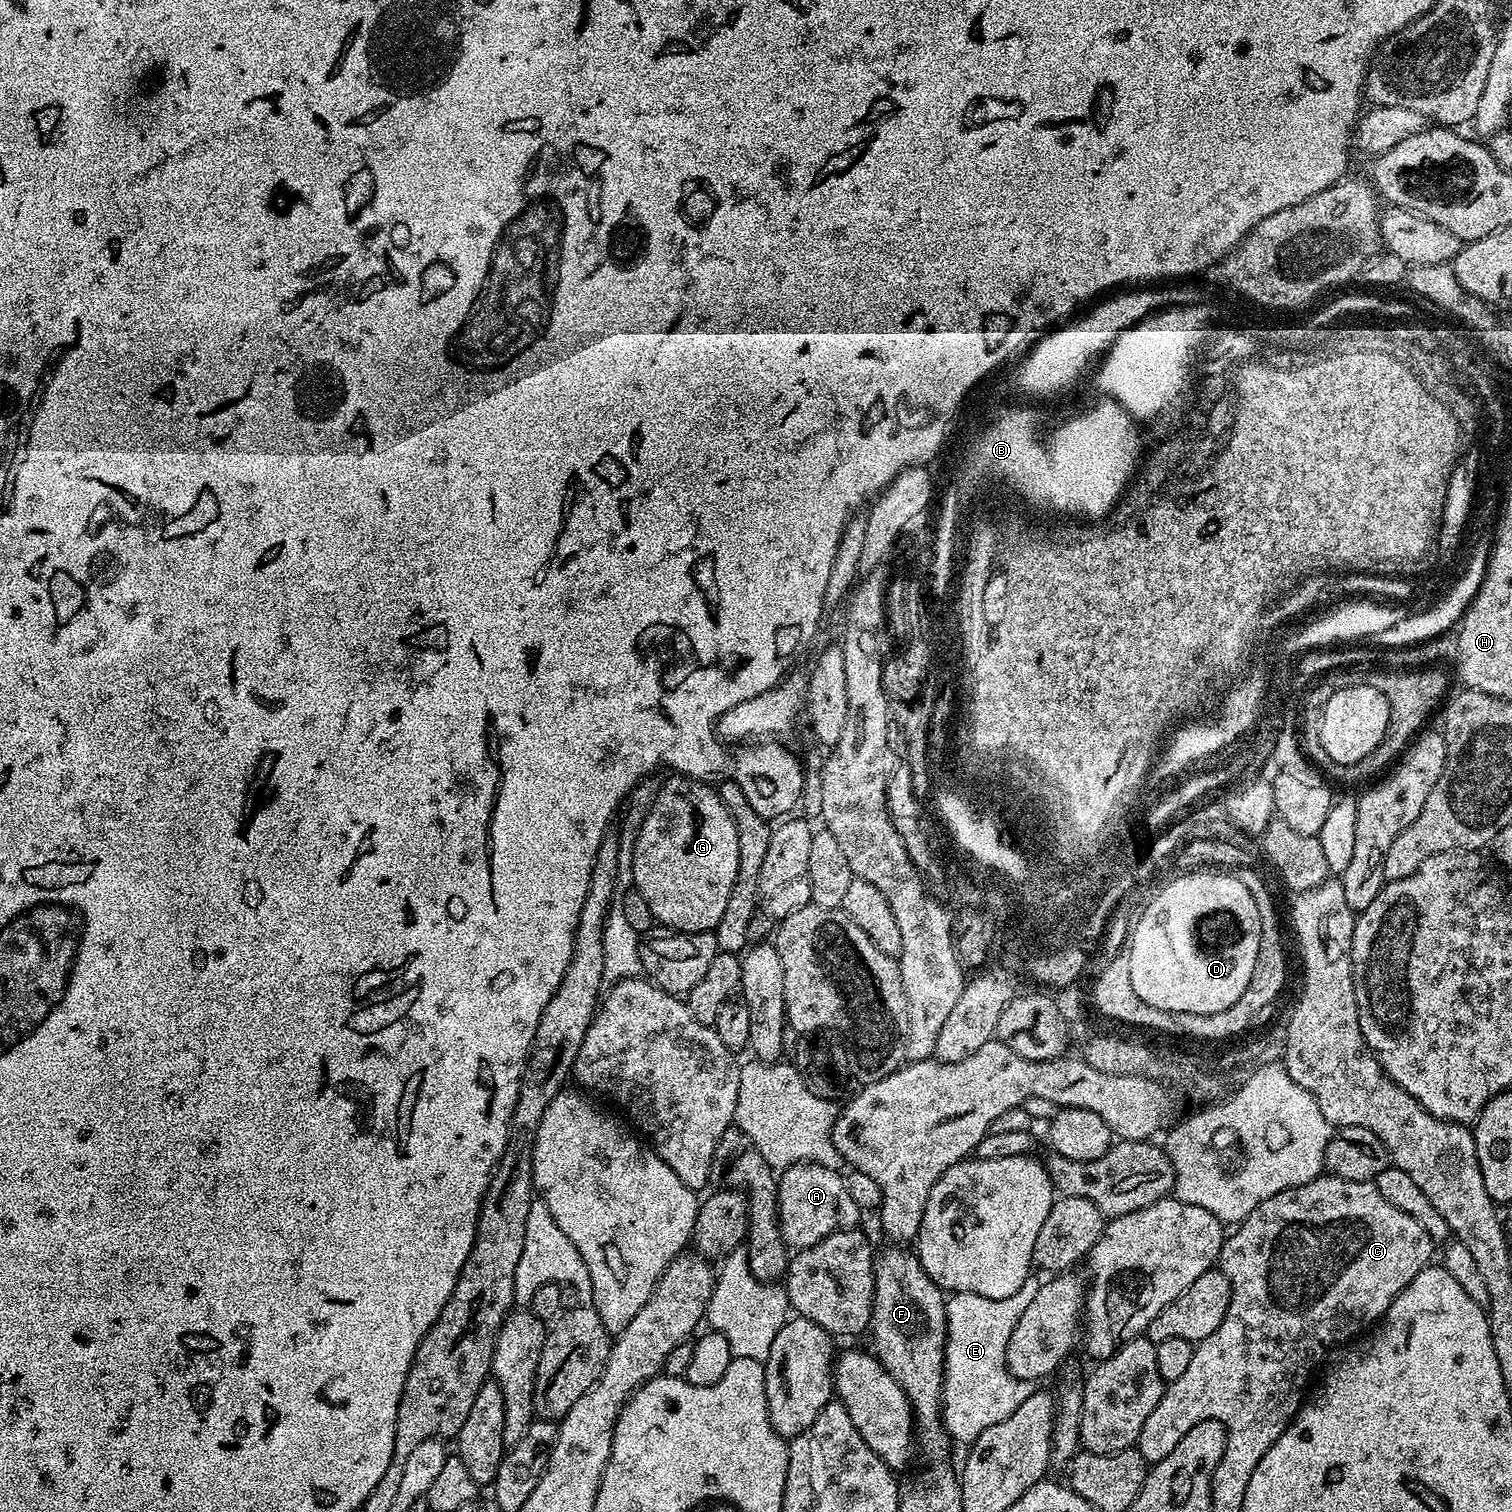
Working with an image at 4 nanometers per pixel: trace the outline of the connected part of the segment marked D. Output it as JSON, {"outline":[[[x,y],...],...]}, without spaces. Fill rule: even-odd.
{"outline":[[[1187,872],[1185,878],[1177,884],[1171,884],[1168,892],[1163,892],[1160,900],[1152,903],[1152,908],[1142,908],[1139,913],[1140,921],[1132,932],[1132,945],[1126,948],[1126,955],[1130,958],[1130,986],[1134,986],[1134,994],[1146,1002],[1146,1006],[1154,1006],[1163,1012],[1185,1012],[1186,1014],[1216,1014],[1233,1006],[1242,992],[1250,983],[1250,974],[1254,974],[1254,958],[1258,956],[1258,942],[1260,941],[1260,919],[1258,906],[1254,906],[1254,898],[1250,890],[1240,881],[1239,875],[1231,872]]]}

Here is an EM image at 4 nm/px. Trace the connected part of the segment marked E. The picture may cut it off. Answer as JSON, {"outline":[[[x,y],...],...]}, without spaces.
{"outline":[[[1029,1274],[1013,1296],[1001,1300],[973,1292],[954,1292],[947,1297],[948,1345],[944,1347],[942,1419],[944,1431],[953,1441],[971,1445],[986,1426],[1010,1418],[1034,1391],[1033,1381],[1020,1380],[1008,1369],[1006,1346],[1010,1334],[1014,1334],[1014,1326],[1018,1326],[1018,1318],[1022,1318],[1022,1310],[1030,1306],[1041,1283],[1039,1275]]]}

